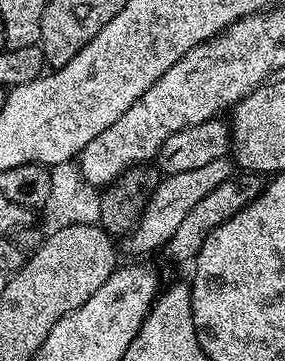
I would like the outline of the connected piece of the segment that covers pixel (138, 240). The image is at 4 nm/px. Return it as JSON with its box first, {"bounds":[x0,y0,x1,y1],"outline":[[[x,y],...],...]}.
{"bounds":[127,157,235,257],"outline":[[[226,157],[219,161],[211,161],[211,165],[203,165],[199,169],[191,169],[188,173],[175,173],[174,175],[165,175],[161,184],[151,193],[147,205],[141,214],[141,221],[137,224],[134,231],[130,231],[127,236],[129,242],[129,251],[133,257],[145,257],[152,251],[160,252],[165,243],[183,225],[187,213],[207,197],[213,189],[223,185],[228,179],[232,179],[235,174],[235,163],[232,158]]]}

